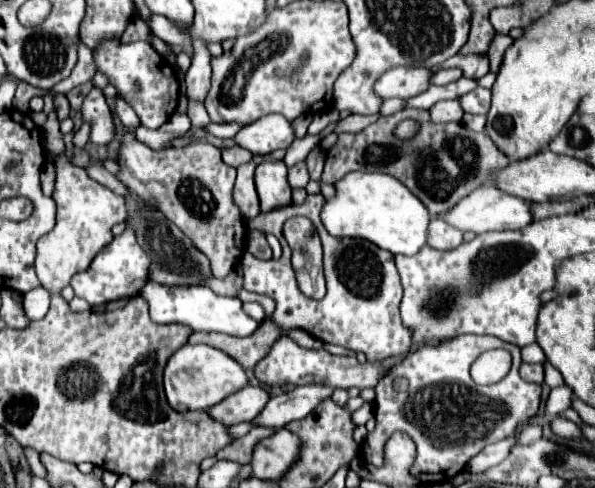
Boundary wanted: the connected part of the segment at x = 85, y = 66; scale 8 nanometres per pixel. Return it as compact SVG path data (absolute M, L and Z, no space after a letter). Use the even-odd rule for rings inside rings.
M80 43L80 47L78 47L78 63L76 63L76 67L74 67L72 77L60 81L58 85L54 85L54 87L50 89L50 93L46 93L46 97L44 97L46 107L44 107L44 111L48 113L48 111L52 109L54 95L60 95L60 93L68 93L68 91L72 91L74 87L78 87L78 85L86 83L88 79L92 79L94 73L96 73L94 55L92 55L92 51L90 51L88 47L84 47L84 43Z

